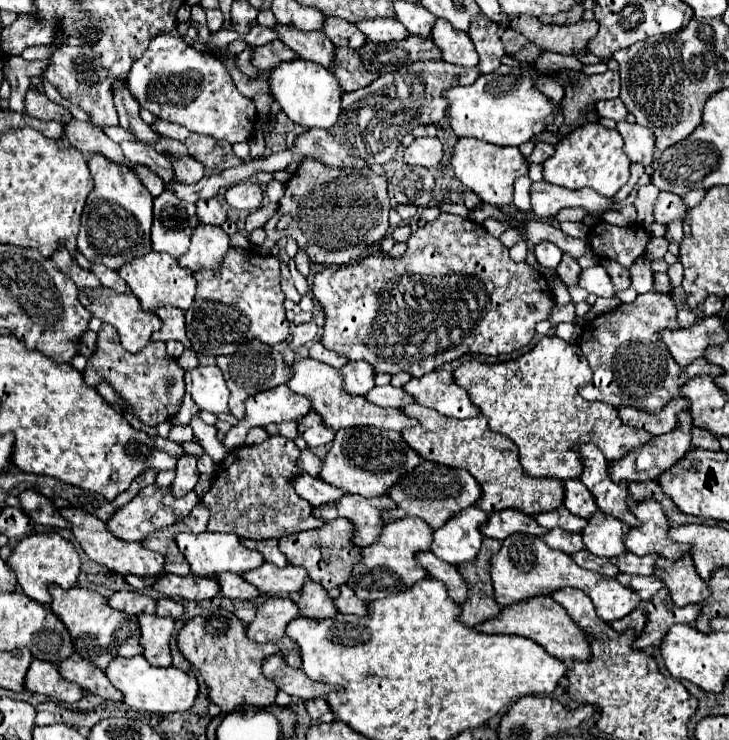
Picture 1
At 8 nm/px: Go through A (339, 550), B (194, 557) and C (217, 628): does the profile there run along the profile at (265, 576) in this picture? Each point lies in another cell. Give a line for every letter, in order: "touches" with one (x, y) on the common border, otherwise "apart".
A: touches (300, 566)
B: touches (253, 568)
C: apart

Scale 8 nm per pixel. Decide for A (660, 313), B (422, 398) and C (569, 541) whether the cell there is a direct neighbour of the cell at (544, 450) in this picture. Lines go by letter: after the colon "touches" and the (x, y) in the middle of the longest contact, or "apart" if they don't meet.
A: touches (590, 380)
B: touches (465, 391)
C: apart

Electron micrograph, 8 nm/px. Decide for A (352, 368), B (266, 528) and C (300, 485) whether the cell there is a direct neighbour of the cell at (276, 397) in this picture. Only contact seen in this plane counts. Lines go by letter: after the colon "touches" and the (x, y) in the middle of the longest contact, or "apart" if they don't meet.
A: apart
B: touches (236, 447)
C: apart

